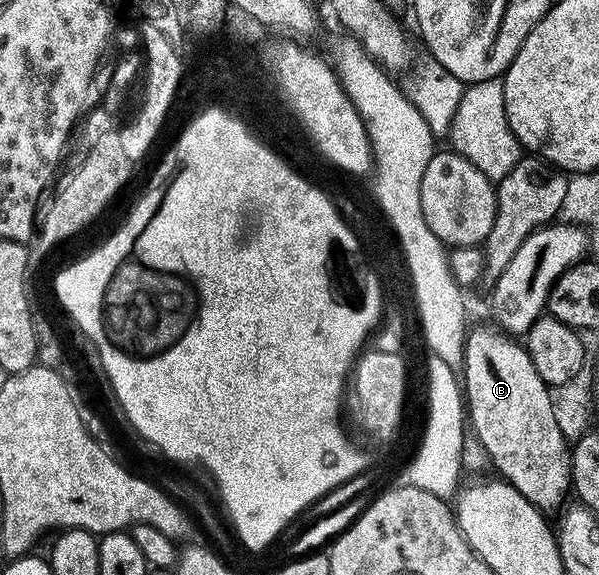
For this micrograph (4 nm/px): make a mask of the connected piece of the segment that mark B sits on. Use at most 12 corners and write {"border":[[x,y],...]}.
{"border":[[465,335],[463,402],[492,469],[560,511],[573,455],[516,337]]}

